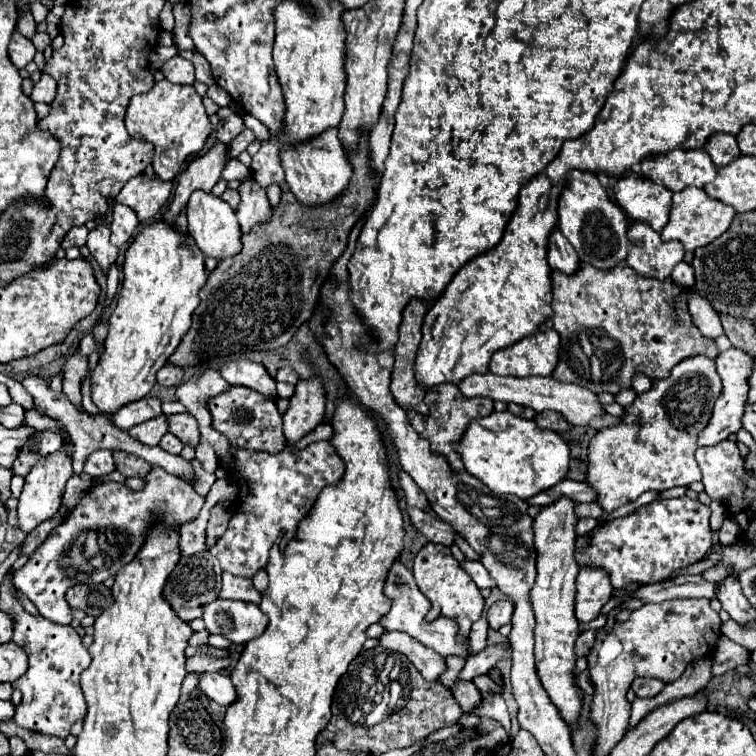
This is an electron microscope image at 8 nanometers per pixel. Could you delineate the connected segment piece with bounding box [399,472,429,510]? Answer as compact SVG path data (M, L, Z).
M401 472L399 474L399 478L401 478L401 488L403 488L403 492L405 492L405 498L407 498L407 504L411 504L411 506L415 506L415 508L419 508L419 510L427 510L427 496L423 494L423 490L411 480L411 476L407 474L407 472Z

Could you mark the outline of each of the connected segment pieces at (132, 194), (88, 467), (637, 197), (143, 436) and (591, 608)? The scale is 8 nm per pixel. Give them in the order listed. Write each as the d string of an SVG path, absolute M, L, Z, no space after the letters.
M139 174L123 186L115 202L129 206L137 214L139 222L147 222L169 200L171 188L171 182L159 180L155 174Z
M99 450L99 452L93 452L87 462L85 462L85 472L91 476L91 478L99 478L99 476L107 476L115 470L115 462L113 462L113 452L107 452L107 450Z
M629 172L615 184L615 200L633 220L647 222L655 232L661 232L669 220L673 192L647 180L643 174Z
M165 414L153 418L153 420L147 420L147 422L139 424L139 426L133 426L133 428L129 430L129 434L131 434L135 440L139 440L139 442L143 442L143 444L147 444L147 446L157 446L159 440L161 440L167 432L169 432L169 424L167 424L167 416L165 416Z
M583 566L577 578L575 616L579 622L589 622L599 616L601 608L613 594L609 572L603 568Z

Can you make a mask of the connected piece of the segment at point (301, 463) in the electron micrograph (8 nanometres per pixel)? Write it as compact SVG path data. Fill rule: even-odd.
M205 370L177 386L177 400L199 420L201 442L215 448L219 460L231 470L229 476L239 486L239 512L231 518L227 532L209 552L219 560L223 570L253 578L259 568L267 566L271 546L279 542L281 548L285 548L295 536L297 524L307 516L319 492L343 478L343 460L333 452L329 442L313 442L299 452L291 452L287 446L279 454L231 448L229 440L211 428L211 414L207 412L207 398L225 392L229 386L231 384L227 384L217 370Z

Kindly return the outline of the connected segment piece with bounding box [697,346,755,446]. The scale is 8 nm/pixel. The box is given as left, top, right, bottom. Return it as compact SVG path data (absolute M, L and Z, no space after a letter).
M729 348L725 352L721 352L717 358L717 372L721 376L721 382L723 382L723 390L721 390L721 396L717 398L715 406L713 406L713 416L709 420L709 424L699 432L697 436L697 446L713 446L717 442L723 442L727 440L731 434L735 434L739 428L741 428L741 416L743 416L743 408L745 408L745 402L747 402L747 380L751 378L751 366L755 362L755 358L739 348Z

